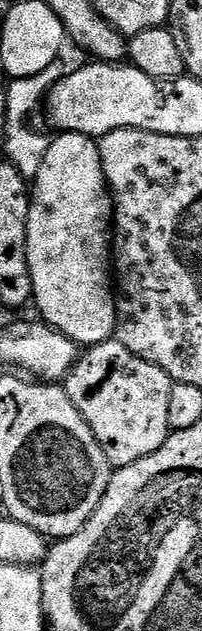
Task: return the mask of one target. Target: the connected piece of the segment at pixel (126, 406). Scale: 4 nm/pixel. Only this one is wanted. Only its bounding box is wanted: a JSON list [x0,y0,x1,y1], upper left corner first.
[62,338,173,469]

